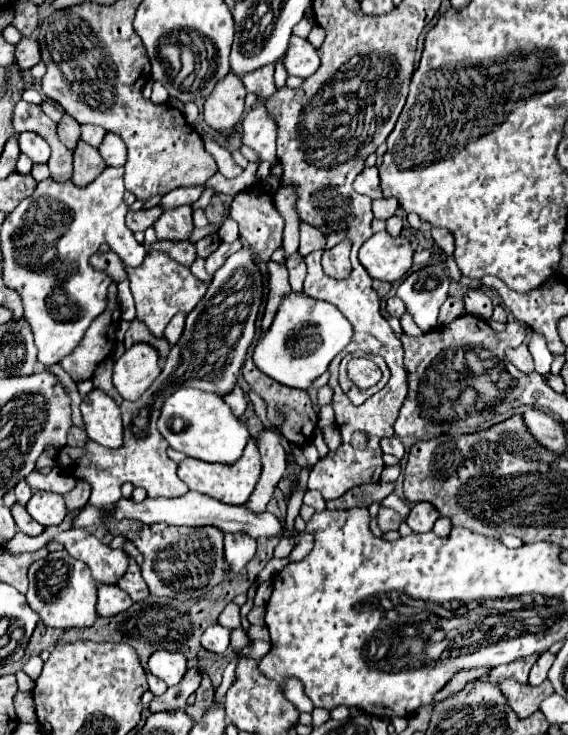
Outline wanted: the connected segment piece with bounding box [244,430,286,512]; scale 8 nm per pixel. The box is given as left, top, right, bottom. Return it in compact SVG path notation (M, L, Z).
M266 430L258 436L258 448L262 456L262 474L256 482L256 490L252 492L250 500L244 504L250 512L264 512L272 492L286 470L286 450L282 440L272 430Z

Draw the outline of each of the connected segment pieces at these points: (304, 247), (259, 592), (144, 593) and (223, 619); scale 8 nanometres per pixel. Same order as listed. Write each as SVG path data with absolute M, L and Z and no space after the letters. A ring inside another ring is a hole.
M302 224L300 228L300 248L298 252L302 256L306 256L308 252L312 250L320 250L324 248L324 234L320 230L316 230L314 226L308 226L308 224Z
M262 582L262 584L256 588L254 604L256 604L256 606L266 606L266 602L268 602L268 598L270 598L270 592L272 592L270 582Z
M128 556L128 570L126 574L118 580L118 586L130 594L132 600L146 600L148 598L148 588L146 582L140 576L140 566L136 564L136 560L132 560L132 556Z
M230 602L230 604L222 610L222 614L218 616L218 622L220 622L224 628L228 628L228 630L240 628L240 626L242 626L240 606L236 606L234 602Z

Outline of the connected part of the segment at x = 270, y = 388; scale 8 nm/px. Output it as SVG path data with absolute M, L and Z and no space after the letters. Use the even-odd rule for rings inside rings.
M248 352L248 358L246 358L246 364L242 368L242 376L244 380L250 384L250 388L266 402L266 418L268 418L268 424L270 426L276 426L284 438L290 442L290 444L296 444L296 446L304 446L306 442L310 442L310 436L314 434L316 430L316 410L312 406L312 400L310 396L306 394L306 390L300 390L300 388L290 388L290 386L284 386L272 378L268 378L264 372L260 372L254 362L252 362L252 356Z

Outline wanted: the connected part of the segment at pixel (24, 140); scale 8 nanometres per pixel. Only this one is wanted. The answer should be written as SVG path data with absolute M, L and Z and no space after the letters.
M22 132L22 134L18 134L18 142L20 142L20 150L32 162L48 162L50 146L40 134L36 134L36 132Z

